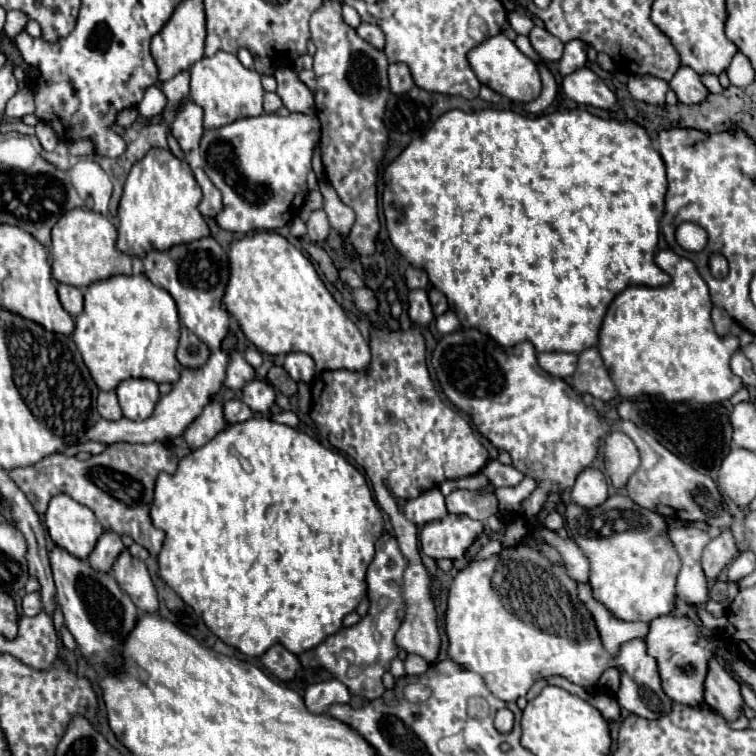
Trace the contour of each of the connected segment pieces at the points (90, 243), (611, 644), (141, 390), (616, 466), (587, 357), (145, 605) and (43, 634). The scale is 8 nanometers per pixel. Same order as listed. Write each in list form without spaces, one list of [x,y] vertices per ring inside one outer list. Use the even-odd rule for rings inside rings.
[[[75,208],[67,212],[51,232],[53,244],[49,248],[51,254],[51,274],[61,284],[71,284],[77,288],[85,288],[95,280],[107,280],[107,276],[131,274],[131,258],[115,248],[117,230],[115,226],[99,212],[87,208]]]
[[[579,584],[579,598],[585,602],[585,606],[591,610],[597,630],[601,632],[601,640],[607,652],[611,652],[613,656],[617,654],[617,648],[633,638],[645,638],[649,632],[649,624],[647,622],[625,622],[625,620],[617,620],[615,616],[611,616],[611,612],[607,612],[607,608],[603,608],[603,604],[599,604],[593,598],[593,592],[587,584]]]
[[[145,378],[123,380],[115,388],[115,392],[119,396],[119,406],[123,408],[123,416],[129,420],[149,418],[159,400],[157,384],[153,380],[145,380]]]
[[[611,432],[605,438],[605,468],[615,488],[623,488],[639,468],[639,450],[623,432]]]
[[[587,348],[579,354],[579,364],[573,374],[573,388],[579,394],[589,392],[593,398],[599,398],[603,402],[609,402],[617,396],[617,388],[597,348]]]
[[[123,550],[113,566],[113,578],[141,612],[157,614],[159,600],[145,562],[131,556],[129,550]]]
[[[47,612],[37,616],[21,616],[19,634],[11,640],[11,654],[31,668],[47,670],[57,658],[57,632]]]

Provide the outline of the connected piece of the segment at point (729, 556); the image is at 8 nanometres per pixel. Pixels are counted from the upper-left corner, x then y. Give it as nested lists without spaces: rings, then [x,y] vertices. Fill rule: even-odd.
[[[722,531],[715,540],[711,540],[703,552],[703,570],[709,580],[715,580],[719,572],[729,566],[737,556],[739,550],[733,540],[733,535],[729,531]]]

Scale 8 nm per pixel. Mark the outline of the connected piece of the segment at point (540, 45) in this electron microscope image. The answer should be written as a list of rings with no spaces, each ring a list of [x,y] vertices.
[[[535,26],[529,32],[529,42],[533,46],[533,50],[543,58],[543,60],[551,60],[551,62],[559,62],[561,54],[563,54],[563,42],[555,36],[551,36],[551,32],[547,32],[541,26]]]

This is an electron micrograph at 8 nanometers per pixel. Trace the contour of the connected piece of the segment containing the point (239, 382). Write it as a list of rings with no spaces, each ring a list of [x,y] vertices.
[[[231,352],[231,360],[229,360],[229,366],[227,366],[225,386],[231,388],[231,390],[241,390],[253,378],[255,378],[255,370],[253,370],[253,366],[249,366],[245,362],[243,354]]]

